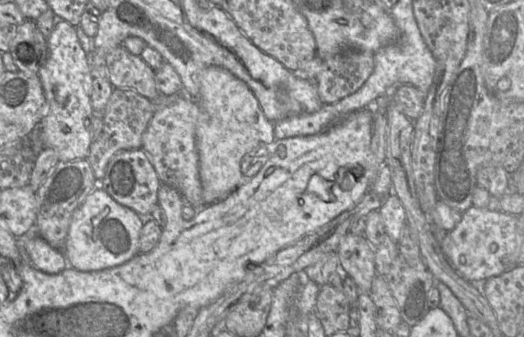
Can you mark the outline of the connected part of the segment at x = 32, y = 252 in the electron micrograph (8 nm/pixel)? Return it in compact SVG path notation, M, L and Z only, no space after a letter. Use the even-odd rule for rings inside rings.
M34 228L18 238L22 238L31 265L39 271L58 274L68 266L63 252L52 248L34 231Z

